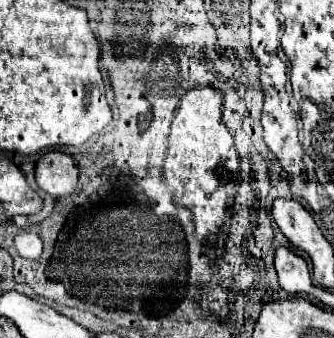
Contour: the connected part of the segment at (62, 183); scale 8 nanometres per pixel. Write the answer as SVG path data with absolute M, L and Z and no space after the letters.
M46 152L36 162L36 184L46 194L60 198L74 194L80 170L72 156L64 152Z

